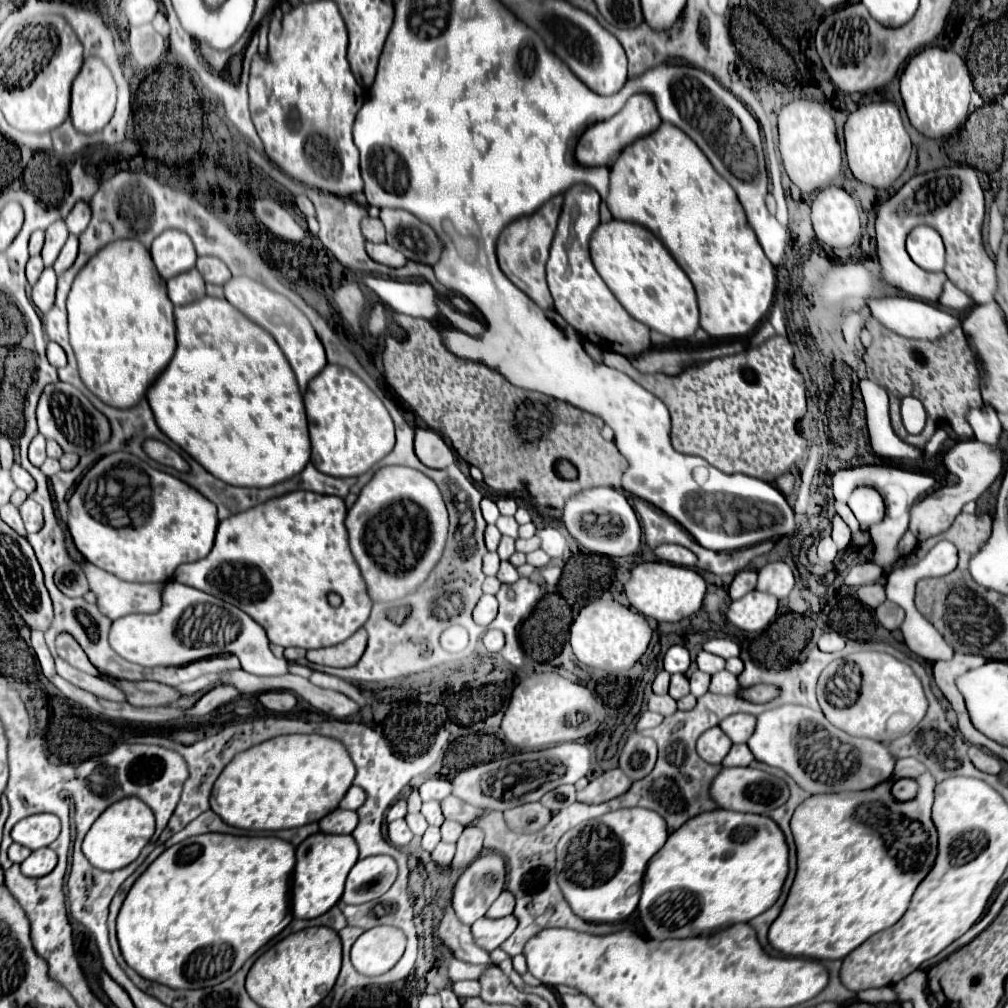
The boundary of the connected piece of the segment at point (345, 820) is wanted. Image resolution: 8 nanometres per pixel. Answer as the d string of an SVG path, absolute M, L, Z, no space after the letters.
M334 809L328 813L324 819L320 819L320 831L324 833L336 833L336 835L346 835L352 833L358 825L358 815L356 811L346 811L346 809Z

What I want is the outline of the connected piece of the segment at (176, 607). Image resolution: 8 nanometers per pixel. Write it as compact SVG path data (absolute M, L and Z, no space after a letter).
M170 581L166 591L162 593L162 609L152 615L124 615L112 623L110 631L110 645L112 649L124 657L126 661L144 665L144 667L158 667L158 665L188 665L196 661L196 643L184 641L182 635L182 617L184 611L196 607L198 603L226 603L216 599L204 591L192 589L178 581Z

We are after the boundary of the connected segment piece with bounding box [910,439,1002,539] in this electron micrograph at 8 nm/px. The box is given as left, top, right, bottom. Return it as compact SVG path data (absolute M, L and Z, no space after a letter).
M976 439L958 441L942 455L940 461L948 473L960 477L960 483L954 487L932 491L910 509L910 531L916 535L916 539L928 539L932 535L946 531L956 519L956 515L962 511L962 505L968 501L976 501L1002 471L1002 451L998 447L984 445Z

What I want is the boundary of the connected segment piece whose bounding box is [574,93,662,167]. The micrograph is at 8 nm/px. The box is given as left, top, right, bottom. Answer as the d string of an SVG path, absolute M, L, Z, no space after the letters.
M636 93L632 95L626 105L622 107L620 113L616 113L612 119L608 121L602 121L602 123L596 123L592 127L588 127L580 137L578 137L578 143L576 143L576 151L574 151L574 157L580 165L584 167L600 167L600 165L606 165L610 155L612 153L618 153L622 151L622 147L626 147L628 143L632 143L634 139L638 137L644 137L652 131L658 129L658 125L662 123L658 111L656 111L656 105L652 101L652 97L648 93Z

